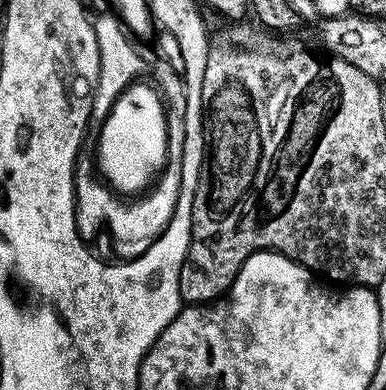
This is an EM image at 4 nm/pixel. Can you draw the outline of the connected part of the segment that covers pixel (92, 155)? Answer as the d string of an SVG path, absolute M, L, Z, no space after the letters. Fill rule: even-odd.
M84 139L82 151L87 154L81 154L75 160L75 179L78 184L77 188L77 212L81 219L78 221L79 235L83 237L86 243L93 243L93 248L96 253L103 254L107 248L107 241L109 238L121 238L127 236L127 244L134 250L142 250L153 246L165 234L165 230L169 230L170 223L174 223L180 219L184 214L180 210L175 210L175 206L183 203L185 196L189 192L189 188L177 188L177 180L180 180L182 175L189 172L188 165L183 162L183 146L178 139L170 139L167 147L167 159L171 161L166 167L169 170L169 188L167 188L167 196L150 196L146 190L138 193L143 204L138 204L137 208L123 208L115 202L116 193L110 187L101 190L101 187L95 186L95 181L89 184L89 166L97 166L95 159L97 159L97 146L93 146L91 139ZM99 220L109 220L115 229L107 228L103 230L103 224Z

